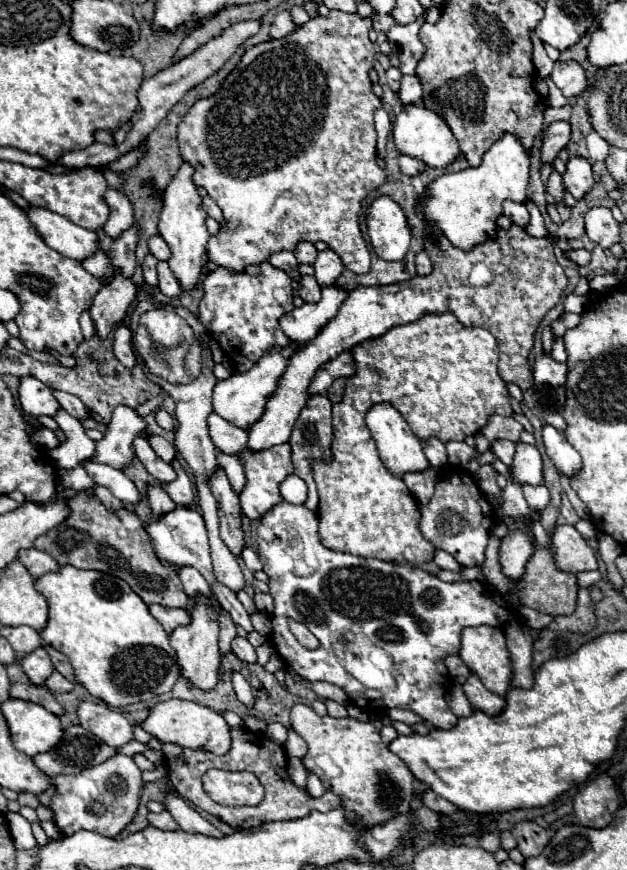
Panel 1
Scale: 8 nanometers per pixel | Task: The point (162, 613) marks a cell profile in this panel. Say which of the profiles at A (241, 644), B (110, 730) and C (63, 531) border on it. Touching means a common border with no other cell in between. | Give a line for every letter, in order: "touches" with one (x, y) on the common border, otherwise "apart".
A: apart
B: apart
C: touches (168, 606)

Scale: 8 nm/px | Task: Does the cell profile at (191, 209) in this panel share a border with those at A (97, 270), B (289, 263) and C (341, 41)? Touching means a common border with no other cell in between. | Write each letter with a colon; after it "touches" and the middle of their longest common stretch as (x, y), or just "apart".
A: apart
B: apart
C: touches (192, 173)

